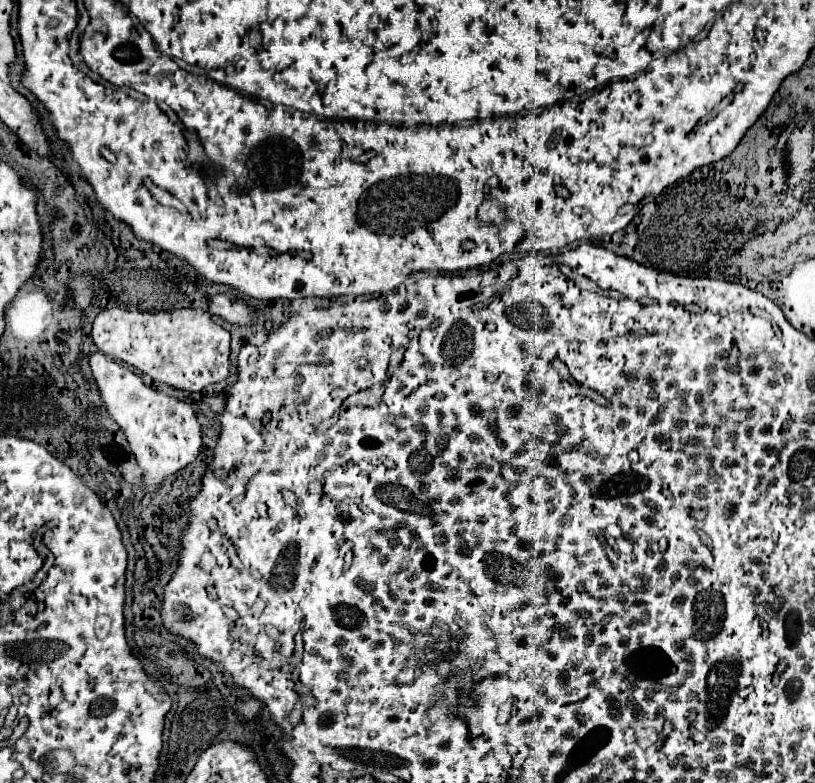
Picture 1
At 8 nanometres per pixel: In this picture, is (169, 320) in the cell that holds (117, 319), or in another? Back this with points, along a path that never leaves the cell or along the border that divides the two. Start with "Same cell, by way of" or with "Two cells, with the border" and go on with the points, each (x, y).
Same cell, by way of (143, 319)

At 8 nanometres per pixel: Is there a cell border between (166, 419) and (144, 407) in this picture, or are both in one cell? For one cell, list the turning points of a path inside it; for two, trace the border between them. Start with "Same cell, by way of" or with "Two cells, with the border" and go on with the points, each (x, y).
Same cell, by way of (151, 412)

